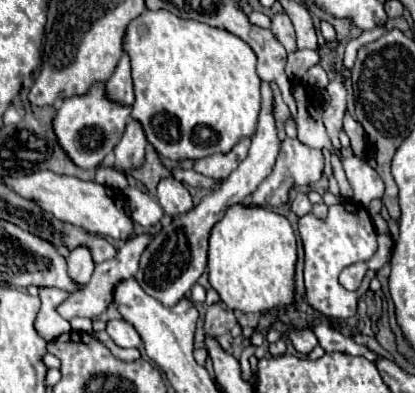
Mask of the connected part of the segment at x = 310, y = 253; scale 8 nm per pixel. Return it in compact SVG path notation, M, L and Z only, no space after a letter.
M345 201L329 207L329 217L325 221L309 213L299 219L299 235L305 247L305 297L309 305L327 317L353 317L357 311L357 299L369 289L369 281L375 277L375 273L367 271L357 291L347 291L343 285L339 285L337 277L343 267L369 261L377 251L377 233L367 209L355 201Z

